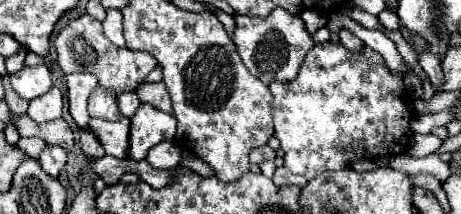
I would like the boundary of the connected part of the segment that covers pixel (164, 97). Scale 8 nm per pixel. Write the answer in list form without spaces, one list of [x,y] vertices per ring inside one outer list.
[[[156,81],[156,83],[142,83],[136,91],[136,95],[140,97],[142,103],[150,103],[154,107],[160,107],[166,113],[172,113],[172,99],[170,93],[166,89],[164,81]]]

